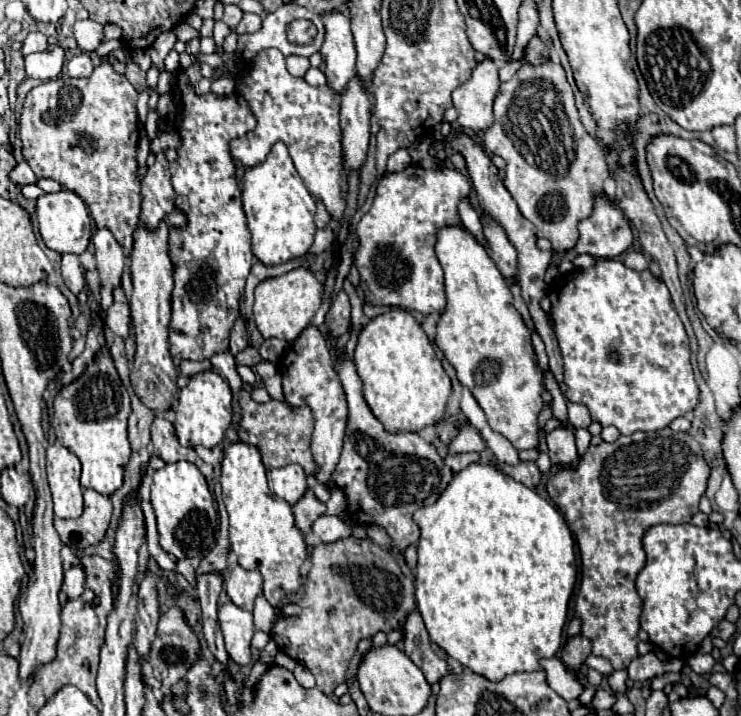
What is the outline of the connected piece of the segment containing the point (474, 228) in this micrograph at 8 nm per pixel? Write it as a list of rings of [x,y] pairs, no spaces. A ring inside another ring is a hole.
[[[463,199],[459,203],[459,213],[464,227],[477,239],[484,247],[487,247],[487,241],[483,234],[483,227],[476,210],[471,206],[469,200]]]

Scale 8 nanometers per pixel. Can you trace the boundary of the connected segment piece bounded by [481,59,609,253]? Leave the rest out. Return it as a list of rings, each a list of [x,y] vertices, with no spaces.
[[[545,59],[539,65],[523,63],[507,83],[501,83],[493,109],[495,123],[481,137],[483,149],[489,155],[499,155],[507,161],[503,183],[517,201],[523,217],[527,217],[537,227],[537,235],[549,239],[555,253],[573,249],[579,237],[577,225],[581,219],[593,213],[593,199],[603,195],[603,181],[609,177],[609,169],[601,145],[585,131],[579,121],[575,97],[571,85],[567,83],[565,69],[553,59]]]

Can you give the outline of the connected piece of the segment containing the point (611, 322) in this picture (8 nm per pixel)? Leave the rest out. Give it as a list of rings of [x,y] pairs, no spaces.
[[[599,259],[593,267],[587,269],[577,269],[569,275],[563,275],[555,281],[555,285],[549,289],[547,297],[551,299],[551,321],[553,321],[553,329],[559,341],[559,349],[561,349],[561,357],[563,357],[563,377],[565,377],[565,397],[571,403],[581,403],[591,411],[591,419],[601,423],[603,427],[607,425],[615,425],[623,435],[631,435],[635,431],[657,431],[667,427],[673,419],[685,415],[687,411],[693,411],[699,403],[699,387],[695,383],[693,377],[693,369],[691,369],[691,347],[689,347],[689,337],[685,333],[685,327],[673,307],[669,289],[665,287],[665,283],[661,283],[659,279],[655,279],[651,275],[651,271],[633,271],[629,267],[625,267],[621,261],[617,259]]]

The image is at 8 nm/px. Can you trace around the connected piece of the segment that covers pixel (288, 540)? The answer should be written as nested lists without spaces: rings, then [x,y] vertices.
[[[237,441],[223,449],[221,461],[221,491],[229,513],[229,541],[231,551],[239,557],[243,569],[259,569],[263,575],[263,593],[267,601],[277,607],[289,591],[301,587],[299,567],[307,559],[307,549],[301,531],[295,527],[291,505],[277,499],[267,487],[265,465],[261,451],[255,445]]]

